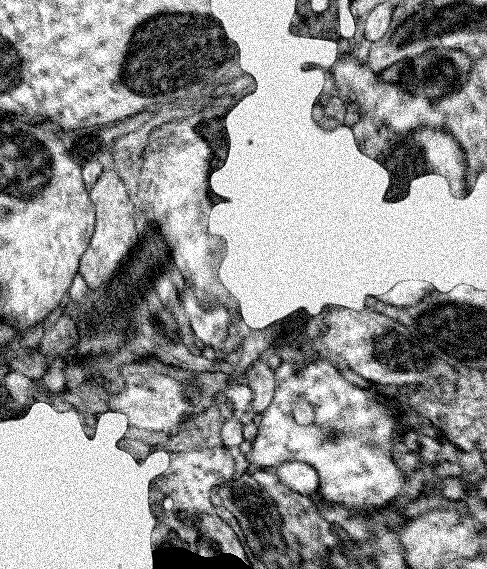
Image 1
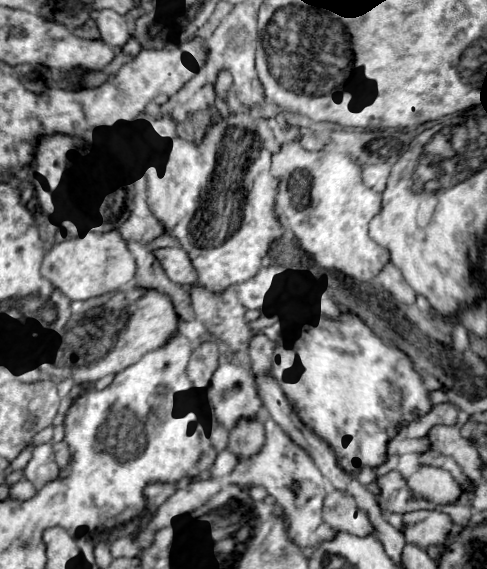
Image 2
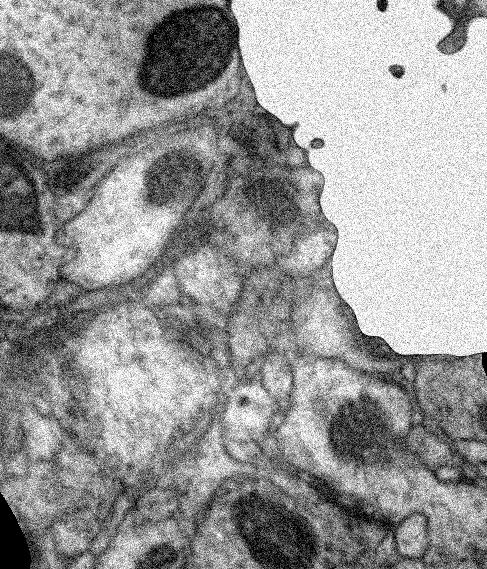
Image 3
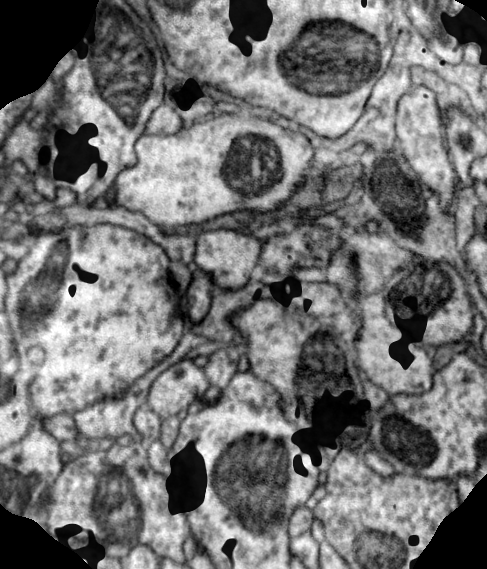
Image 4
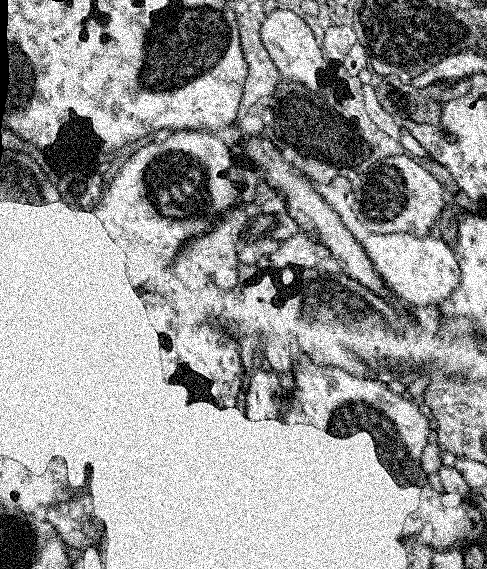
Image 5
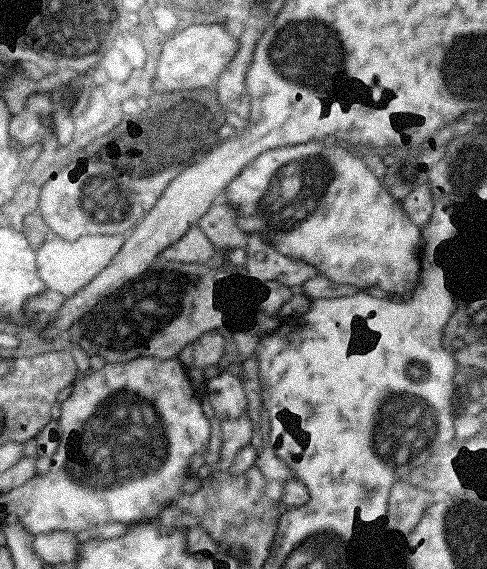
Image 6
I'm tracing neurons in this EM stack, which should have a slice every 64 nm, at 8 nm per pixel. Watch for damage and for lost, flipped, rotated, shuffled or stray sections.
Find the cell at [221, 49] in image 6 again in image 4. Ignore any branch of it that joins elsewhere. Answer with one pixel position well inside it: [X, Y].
[418, 127]

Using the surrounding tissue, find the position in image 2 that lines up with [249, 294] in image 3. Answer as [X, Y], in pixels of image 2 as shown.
[230, 293]

